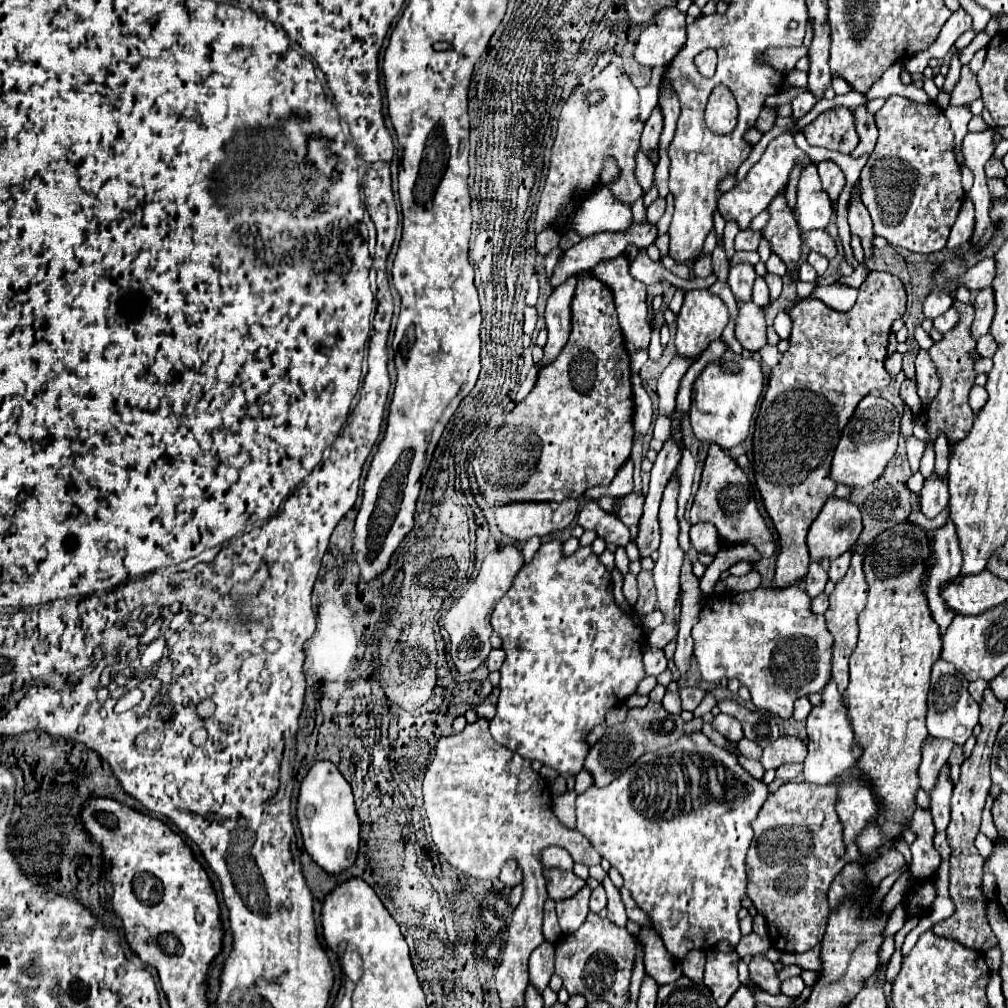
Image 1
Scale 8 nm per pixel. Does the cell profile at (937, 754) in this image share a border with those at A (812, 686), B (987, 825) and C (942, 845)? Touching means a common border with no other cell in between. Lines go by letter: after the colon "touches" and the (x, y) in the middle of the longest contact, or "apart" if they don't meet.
A: apart
B: apart
C: apart

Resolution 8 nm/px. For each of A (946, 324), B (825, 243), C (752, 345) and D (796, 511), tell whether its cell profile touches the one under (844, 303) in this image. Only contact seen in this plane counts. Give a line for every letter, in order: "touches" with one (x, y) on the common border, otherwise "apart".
A: apart
B: apart
C: apart
D: touches (833, 307)

